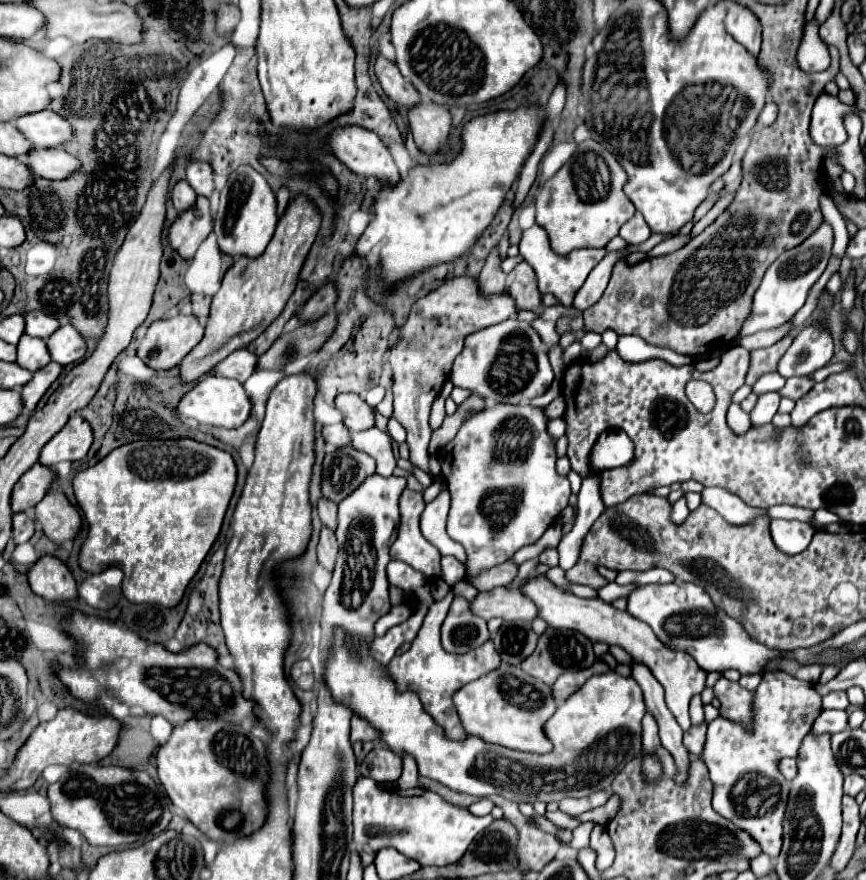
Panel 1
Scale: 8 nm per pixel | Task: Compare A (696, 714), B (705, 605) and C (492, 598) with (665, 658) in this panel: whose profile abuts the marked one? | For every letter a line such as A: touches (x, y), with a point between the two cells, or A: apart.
A: touches (688, 707)
B: touches (664, 643)
C: touches (530, 600)

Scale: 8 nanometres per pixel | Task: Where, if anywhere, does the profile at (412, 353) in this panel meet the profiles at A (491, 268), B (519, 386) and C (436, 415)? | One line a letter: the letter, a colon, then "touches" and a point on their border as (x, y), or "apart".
A: touches (488, 295)
B: touches (472, 333)
C: touches (429, 413)

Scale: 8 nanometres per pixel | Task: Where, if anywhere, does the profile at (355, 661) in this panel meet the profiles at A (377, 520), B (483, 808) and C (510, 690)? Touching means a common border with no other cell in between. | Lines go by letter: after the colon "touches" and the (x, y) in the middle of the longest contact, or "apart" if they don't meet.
A: touches (344, 630)
B: touches (482, 797)
C: touches (521, 750)

